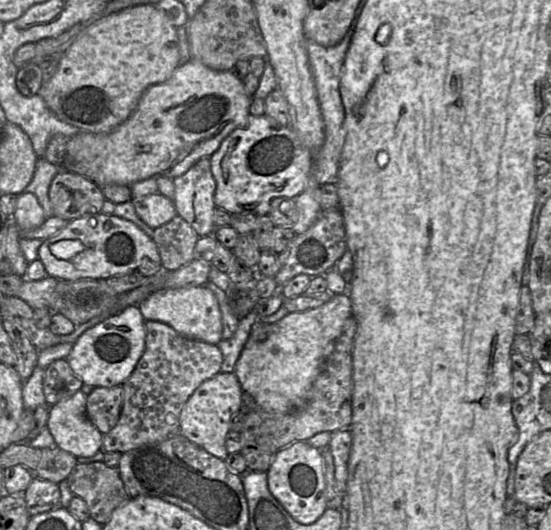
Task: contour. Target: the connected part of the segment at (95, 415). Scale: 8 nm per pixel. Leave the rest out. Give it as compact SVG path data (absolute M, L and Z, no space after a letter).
M121 385L94 387L87 395L86 416L104 435L117 423L123 405Z

